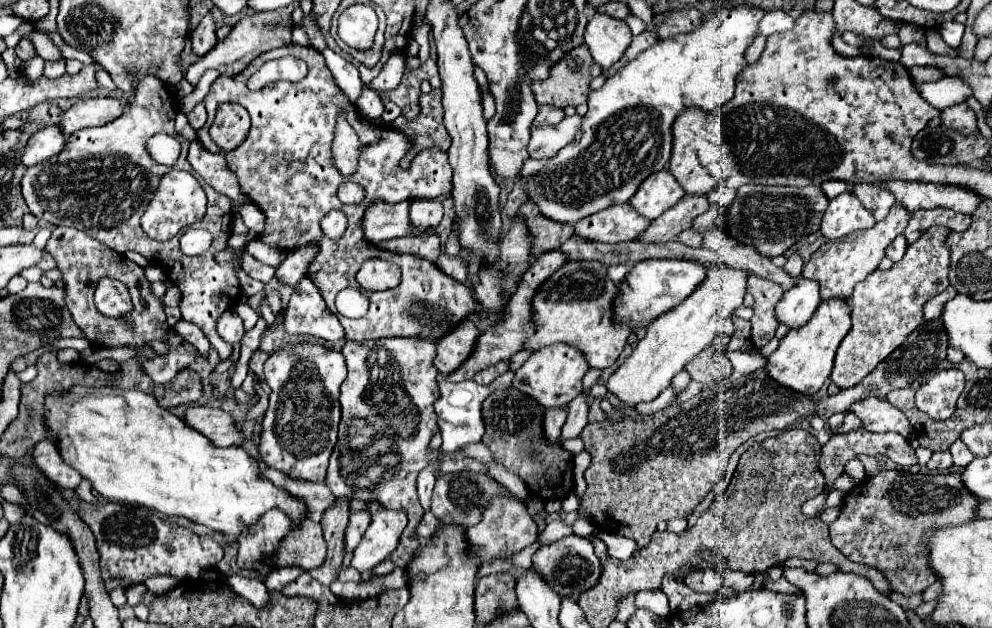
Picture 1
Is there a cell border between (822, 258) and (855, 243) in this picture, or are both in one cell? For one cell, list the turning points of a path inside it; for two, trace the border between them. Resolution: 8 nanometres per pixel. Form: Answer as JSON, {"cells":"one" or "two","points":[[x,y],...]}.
{"cells":"one","points":[[824,258],[841,264],[857,255]]}

